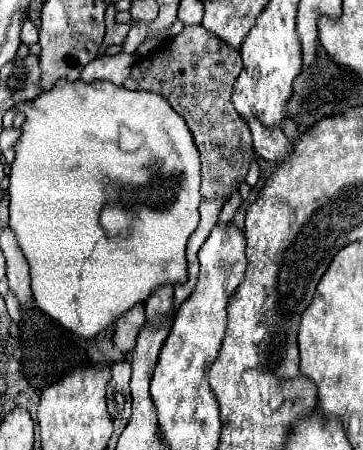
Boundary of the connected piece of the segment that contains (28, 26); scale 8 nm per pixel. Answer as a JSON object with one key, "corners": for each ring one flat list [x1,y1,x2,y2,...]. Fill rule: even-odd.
{"corners":[[31,20,23,22,21,40,23,40,23,44,35,44,37,42,37,28,35,28,35,24]]}

